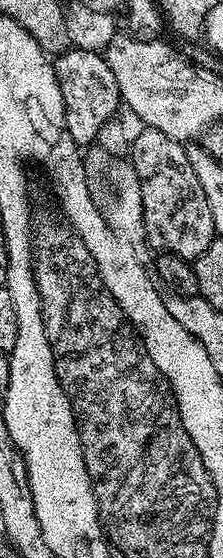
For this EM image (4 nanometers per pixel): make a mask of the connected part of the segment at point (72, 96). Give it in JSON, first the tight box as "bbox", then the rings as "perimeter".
{"bbox":[53,48,122,147],"perimeter":[[[71,48],[57,55],[53,64],[54,75],[60,84],[60,96],[64,96],[68,132],[79,147],[89,147],[97,139],[100,128],[118,114],[118,106],[120,110],[122,97],[116,76],[112,76],[112,68],[108,68],[105,57],[96,51]]]}

